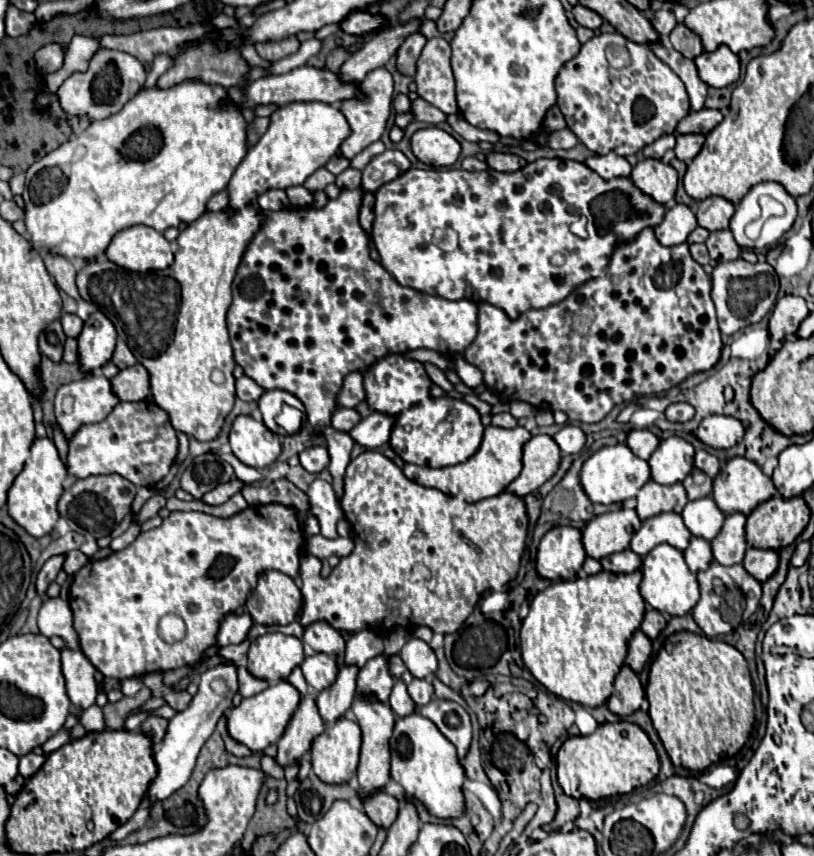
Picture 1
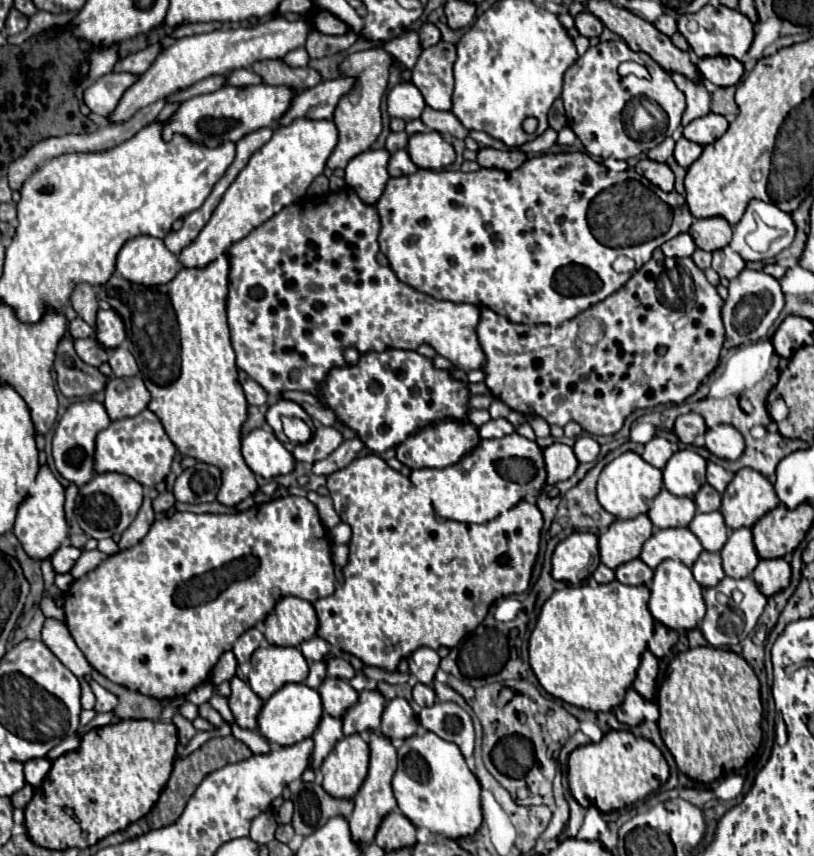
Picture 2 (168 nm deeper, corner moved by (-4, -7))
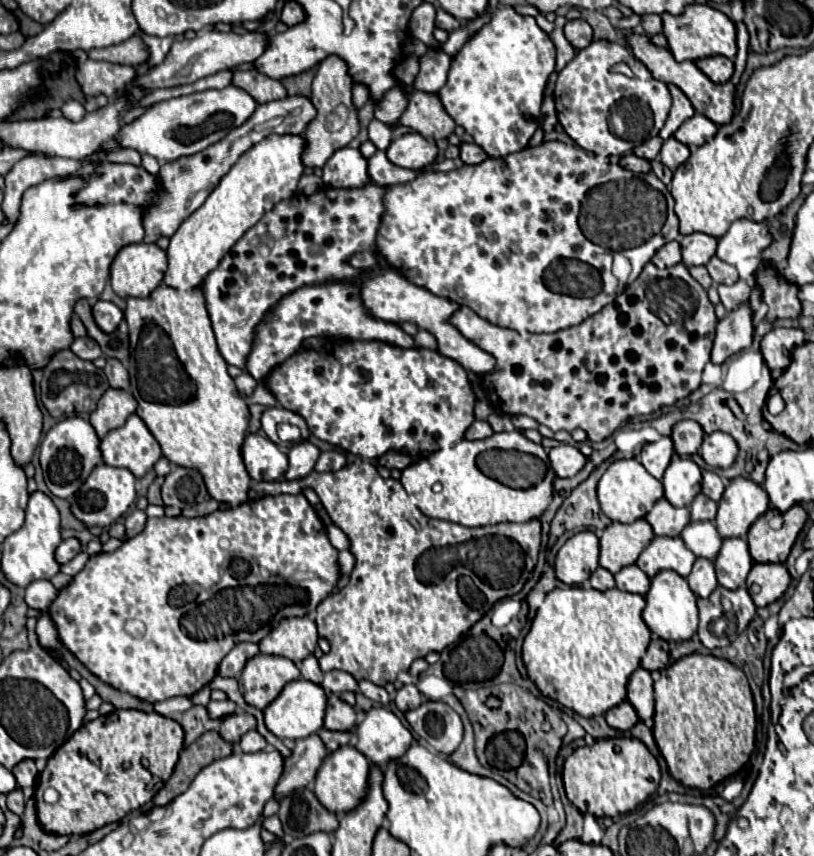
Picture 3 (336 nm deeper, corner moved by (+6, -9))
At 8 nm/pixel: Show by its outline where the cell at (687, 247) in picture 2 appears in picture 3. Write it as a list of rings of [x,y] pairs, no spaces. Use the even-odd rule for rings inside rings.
[[[668,242],[664,244],[652,258],[652,262],[658,266],[658,268],[668,268],[668,266],[674,266],[678,262],[682,262],[682,254],[680,254],[680,244],[678,242]]]

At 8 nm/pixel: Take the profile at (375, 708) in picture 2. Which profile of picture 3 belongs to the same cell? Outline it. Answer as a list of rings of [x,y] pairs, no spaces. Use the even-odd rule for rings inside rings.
[[[322,728],[322,730],[318,732],[318,736],[324,740],[326,748],[332,752],[332,750],[336,750],[336,748],[340,748],[340,746],[344,746],[344,744],[350,742],[352,730],[346,730],[346,732],[332,732],[332,730]]]

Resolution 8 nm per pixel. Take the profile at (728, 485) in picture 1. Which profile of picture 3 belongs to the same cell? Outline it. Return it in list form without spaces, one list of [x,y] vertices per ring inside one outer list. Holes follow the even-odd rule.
[[[738,476],[726,486],[716,514],[716,528],[722,538],[746,538],[750,524],[770,508],[768,494],[750,478]]]

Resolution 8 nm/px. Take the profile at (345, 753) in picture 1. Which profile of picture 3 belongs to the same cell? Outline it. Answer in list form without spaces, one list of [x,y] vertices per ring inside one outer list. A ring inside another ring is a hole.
[[[346,744],[334,752],[328,752],[320,770],[318,770],[318,776],[316,776],[316,796],[318,800],[332,812],[336,814],[342,814],[342,812],[348,812],[352,808],[356,808],[362,800],[362,796],[366,794],[366,782],[368,782],[368,770],[370,770],[370,764],[366,760],[366,756],[362,756],[362,752],[358,752],[354,746]]]

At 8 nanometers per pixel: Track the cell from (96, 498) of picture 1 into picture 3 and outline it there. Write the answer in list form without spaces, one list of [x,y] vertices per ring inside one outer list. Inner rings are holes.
[[[98,464],[70,502],[70,510],[72,510],[74,518],[80,520],[86,528],[108,528],[122,514],[126,514],[130,504],[136,500],[134,482],[136,482],[136,478],[130,470]]]

